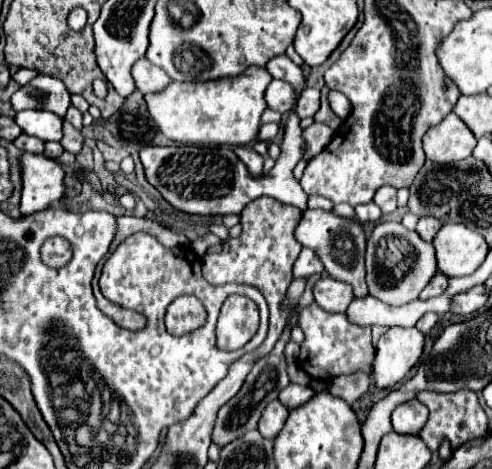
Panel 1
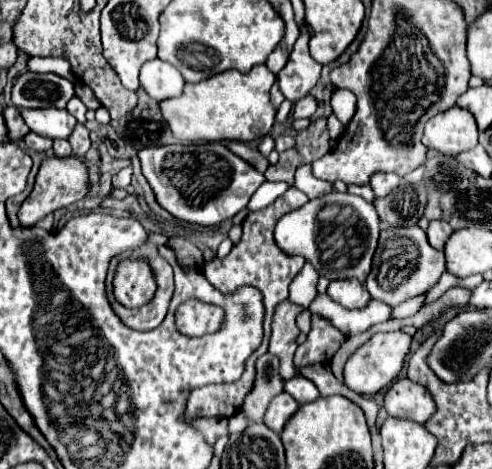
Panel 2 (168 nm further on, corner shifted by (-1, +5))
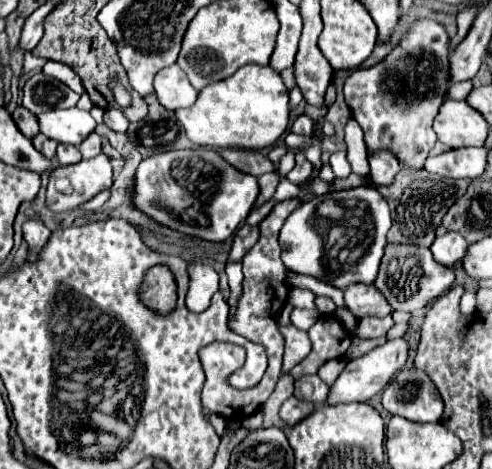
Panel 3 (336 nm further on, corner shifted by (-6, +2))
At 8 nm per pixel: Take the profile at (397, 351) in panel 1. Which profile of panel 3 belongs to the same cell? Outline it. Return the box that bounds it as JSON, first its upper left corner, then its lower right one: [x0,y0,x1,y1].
[327,338,407,404]

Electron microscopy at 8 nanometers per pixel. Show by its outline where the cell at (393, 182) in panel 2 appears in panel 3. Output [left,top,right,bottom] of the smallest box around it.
[369,152,401,186]

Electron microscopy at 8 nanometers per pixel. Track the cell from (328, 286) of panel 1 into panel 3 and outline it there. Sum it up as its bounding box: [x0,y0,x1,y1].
[343,284,391,316]

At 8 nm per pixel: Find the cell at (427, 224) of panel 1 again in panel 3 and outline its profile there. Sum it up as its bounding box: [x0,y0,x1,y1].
[431,232,467,266]

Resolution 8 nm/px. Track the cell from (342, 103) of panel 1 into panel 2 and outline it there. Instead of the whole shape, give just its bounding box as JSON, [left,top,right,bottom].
[332,89,356,125]

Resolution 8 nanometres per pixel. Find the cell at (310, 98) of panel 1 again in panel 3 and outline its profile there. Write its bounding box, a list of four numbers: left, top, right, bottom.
[291,114,313,136]

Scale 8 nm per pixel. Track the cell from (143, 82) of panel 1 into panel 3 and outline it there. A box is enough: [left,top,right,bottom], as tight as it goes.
[153,64,197,110]

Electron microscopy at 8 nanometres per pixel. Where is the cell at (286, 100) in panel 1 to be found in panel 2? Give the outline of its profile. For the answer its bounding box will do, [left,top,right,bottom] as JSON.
[278,23,322,101]

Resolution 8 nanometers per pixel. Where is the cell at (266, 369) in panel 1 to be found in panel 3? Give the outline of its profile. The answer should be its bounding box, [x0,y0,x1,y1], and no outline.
[281,326,311,374]

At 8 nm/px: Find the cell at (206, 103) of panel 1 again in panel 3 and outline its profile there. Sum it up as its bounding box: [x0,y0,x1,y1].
[175,64,289,150]

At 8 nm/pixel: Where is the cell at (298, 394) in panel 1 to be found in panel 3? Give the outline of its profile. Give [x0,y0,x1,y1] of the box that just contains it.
[293,376,329,404]

